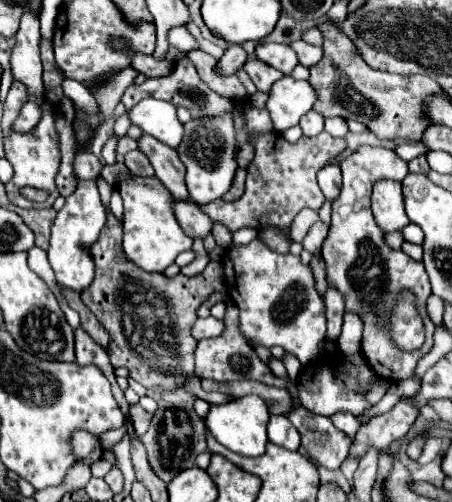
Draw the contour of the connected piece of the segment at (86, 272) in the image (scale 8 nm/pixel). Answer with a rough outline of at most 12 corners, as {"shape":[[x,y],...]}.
{"shape":[[96,181],[52,223],[48,261],[58,283],[82,291],[94,267],[86,247],[106,223]]}

